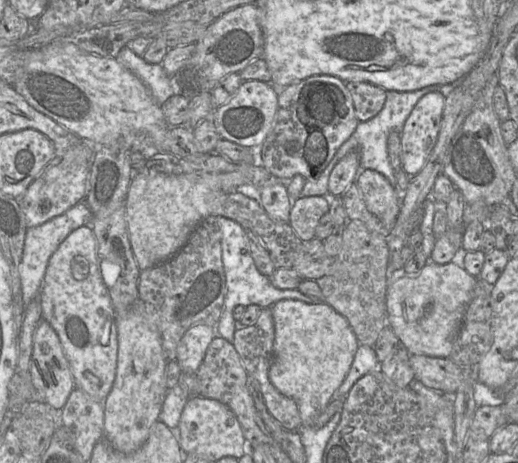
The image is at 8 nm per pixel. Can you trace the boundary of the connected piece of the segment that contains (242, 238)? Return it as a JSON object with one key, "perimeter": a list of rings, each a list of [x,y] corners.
{"perimeter":[[[217,216],[217,221],[221,230],[221,250],[222,250],[222,263],[225,275],[225,297],[224,297],[224,305],[220,315],[220,318],[216,324],[216,336],[222,337],[233,343],[234,332],[238,327],[246,327],[246,326],[239,326],[238,322],[233,318],[233,309],[237,305],[249,306],[249,305],[259,305],[261,308],[271,307],[273,304],[280,300],[284,299],[292,299],[292,300],[299,300],[303,301],[307,304],[315,304],[320,303],[321,301],[316,298],[310,298],[304,294],[302,294],[297,289],[278,289],[274,287],[269,278],[263,274],[261,274],[253,261],[253,258],[250,253],[250,247],[248,238],[246,235],[246,230],[236,221],[223,217]]]}

